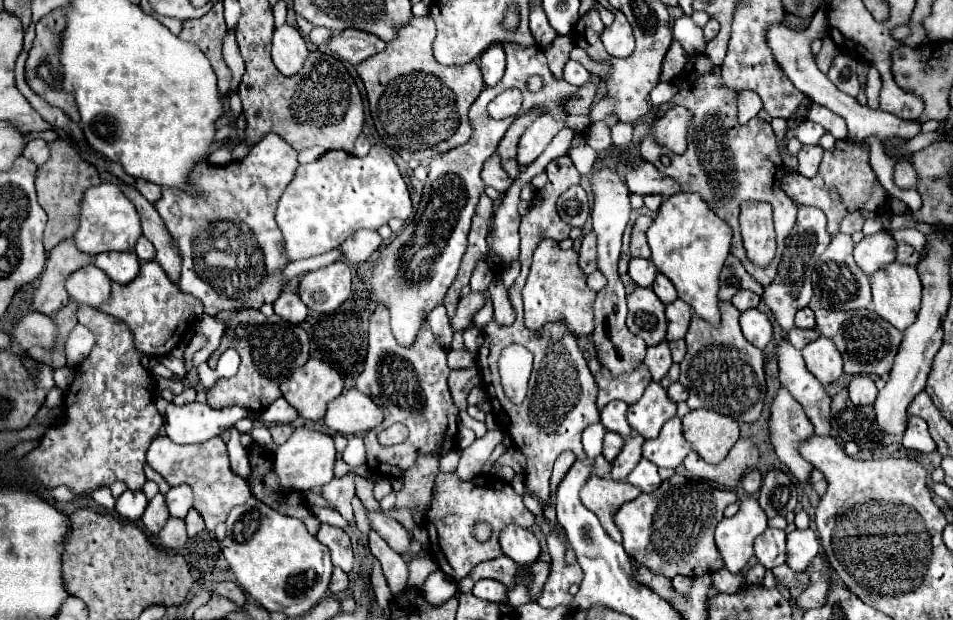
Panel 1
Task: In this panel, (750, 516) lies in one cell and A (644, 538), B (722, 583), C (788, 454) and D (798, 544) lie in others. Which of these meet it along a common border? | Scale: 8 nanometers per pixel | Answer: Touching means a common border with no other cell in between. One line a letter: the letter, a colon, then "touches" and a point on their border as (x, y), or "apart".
A: touches (715, 542)
B: touches (734, 572)
C: apart
D: apart

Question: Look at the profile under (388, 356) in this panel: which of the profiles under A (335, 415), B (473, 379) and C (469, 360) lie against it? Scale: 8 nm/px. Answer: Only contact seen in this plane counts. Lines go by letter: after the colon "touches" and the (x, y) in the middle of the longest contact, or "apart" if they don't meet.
A: touches (375, 404)
B: touches (450, 392)
C: touches (447, 361)

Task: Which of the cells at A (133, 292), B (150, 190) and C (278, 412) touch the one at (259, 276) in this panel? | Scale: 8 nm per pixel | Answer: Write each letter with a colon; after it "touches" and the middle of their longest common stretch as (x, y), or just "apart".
A: touches (193, 296)
B: touches (160, 195)
C: apart

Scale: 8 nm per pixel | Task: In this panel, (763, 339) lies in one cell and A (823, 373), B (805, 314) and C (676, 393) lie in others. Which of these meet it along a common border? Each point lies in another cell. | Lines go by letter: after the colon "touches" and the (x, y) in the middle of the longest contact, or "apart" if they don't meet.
A: apart
B: apart
C: apart

